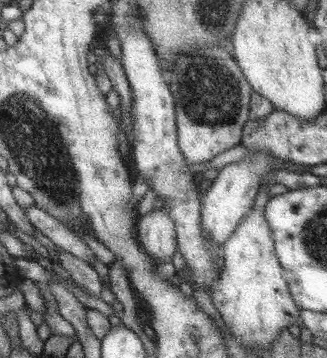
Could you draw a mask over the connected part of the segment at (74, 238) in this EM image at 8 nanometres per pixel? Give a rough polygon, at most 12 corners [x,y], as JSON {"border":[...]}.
{"border":[[36,204],[25,213],[56,247],[85,260],[94,251],[77,232]]}

